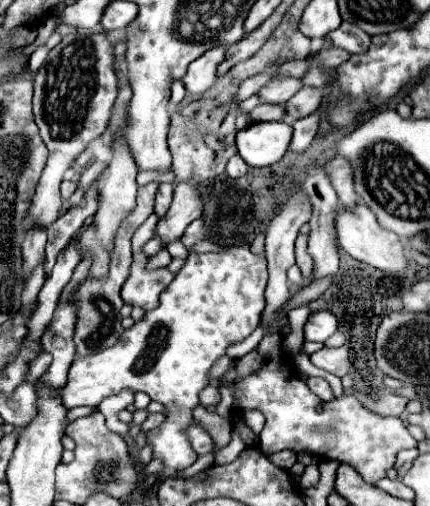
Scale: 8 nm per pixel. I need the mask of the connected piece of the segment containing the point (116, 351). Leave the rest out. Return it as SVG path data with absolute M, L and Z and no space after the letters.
M249 244L231 246L221 252L207 254L189 254L183 268L175 274L171 284L161 292L159 306L127 328L115 346L91 354L91 356L75 356L75 362L69 368L69 380L63 388L63 406L99 406L99 402L107 396L121 392L123 388L131 388L135 392L145 392L151 400L161 402L167 408L167 418L155 430L145 432L145 442L153 448L153 458L161 460L165 468L183 470L197 460L191 444L187 442L185 428L191 422L191 410L199 406L199 392L209 384L207 372L215 364L219 356L225 354L227 346L247 338L259 324L261 312L265 308L265 286L267 286L267 258L253 254Z

